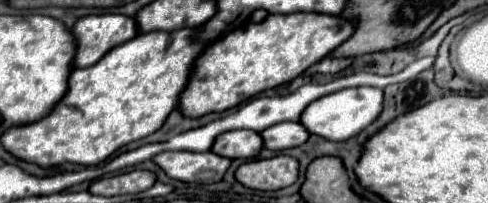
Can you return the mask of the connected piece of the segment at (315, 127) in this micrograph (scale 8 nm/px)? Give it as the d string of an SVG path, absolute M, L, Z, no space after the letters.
M350 87L316 99L302 111L300 121L310 135L318 135L328 141L346 141L358 135L366 125L370 125L382 111L382 89L376 87Z

